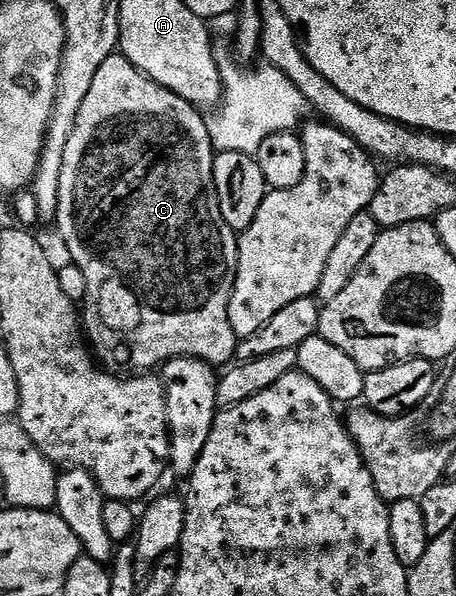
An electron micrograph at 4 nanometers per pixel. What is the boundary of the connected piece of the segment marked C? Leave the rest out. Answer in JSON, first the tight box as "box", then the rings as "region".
{"box":[55,53,239,373],"region":[[[120,53],[111,55],[109,61],[105,61],[105,65],[97,69],[97,77],[93,77],[93,85],[85,102],[81,104],[81,113],[77,113],[77,125],[73,125],[69,145],[65,145],[65,165],[61,165],[61,193],[55,223],[68,253],[71,254],[70,262],[79,267],[81,273],[85,273],[87,342],[96,360],[112,373],[147,373],[155,369],[151,367],[166,365],[172,359],[199,359],[202,363],[210,363],[212,367],[219,369],[235,359],[237,336],[233,333],[233,325],[229,325],[229,301],[237,277],[239,240],[237,232],[225,225],[225,217],[221,217],[213,173],[216,154],[207,128],[207,119],[198,107],[151,80]]]}

